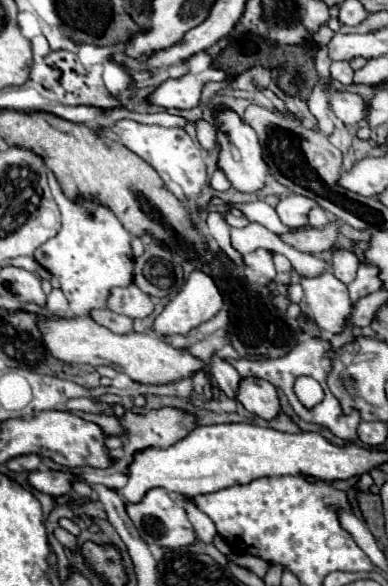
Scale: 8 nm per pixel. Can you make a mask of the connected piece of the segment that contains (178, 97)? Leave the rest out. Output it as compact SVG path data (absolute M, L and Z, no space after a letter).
M194 55L188 62L189 70L184 76L180 78L168 78L164 80L152 94L148 94L148 104L154 104L154 106L162 106L162 108L178 108L178 110L188 110L188 108L196 108L200 104L200 94L202 94L202 88L206 82L212 82L212 80L224 80L224 72L222 70L216 70L213 66L209 66L205 70L201 70L202 62L199 63L198 57L202 55Z

